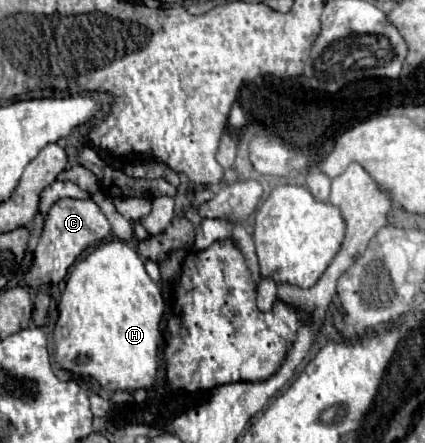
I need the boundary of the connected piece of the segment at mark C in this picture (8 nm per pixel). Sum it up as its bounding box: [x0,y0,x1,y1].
[26,198,112,286]

